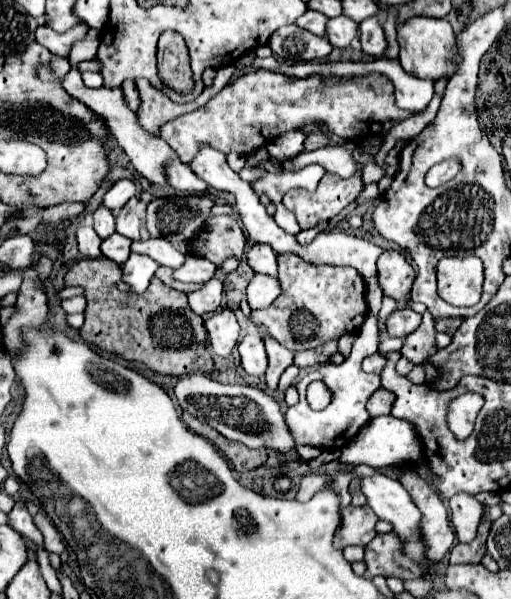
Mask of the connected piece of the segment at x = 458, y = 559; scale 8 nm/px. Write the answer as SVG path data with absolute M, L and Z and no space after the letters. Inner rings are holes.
M483 520L479 526L479 532L477 532L477 538L473 542L453 546L449 552L451 564L479 564L481 558L485 556L485 540L489 534L489 526L491 524Z

